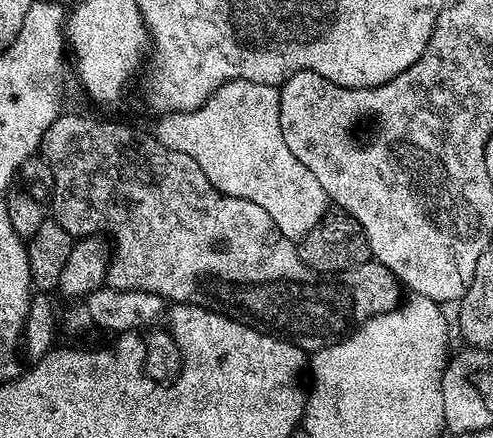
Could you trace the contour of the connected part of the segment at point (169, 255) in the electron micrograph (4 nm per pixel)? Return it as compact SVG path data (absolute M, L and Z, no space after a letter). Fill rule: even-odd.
M66 111L42 136L40 153L52 167L54 180L53 220L75 239L95 235L114 237L105 279L109 288L144 291L166 303L199 305L225 313L245 325L281 335L307 351L341 341L351 327L398 308L400 282L388 267L371 259L337 275L315 273L302 262L297 244L272 223L272 215L264 207L220 192L208 175L200 171L200 163L192 155L172 151L161 145L157 137L146 133L118 121L101 121L98 117Z

